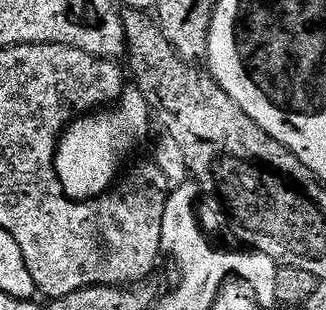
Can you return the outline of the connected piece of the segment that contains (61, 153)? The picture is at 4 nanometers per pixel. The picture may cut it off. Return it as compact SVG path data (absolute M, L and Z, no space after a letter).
M129 89L116 105L98 110L96 113L82 115L69 124L57 145L57 176L68 199L95 199L99 195L104 195L118 182L117 170L120 169L121 162L136 149L137 143L143 142L149 135L149 115L151 119L151 108L145 100L145 94L136 89Z

